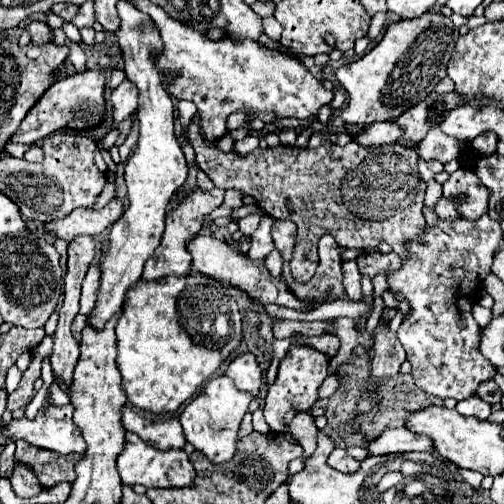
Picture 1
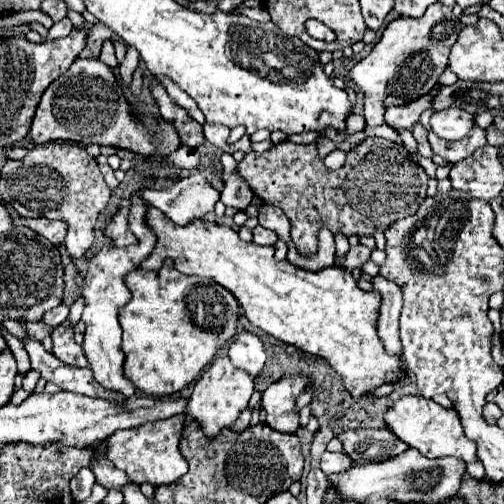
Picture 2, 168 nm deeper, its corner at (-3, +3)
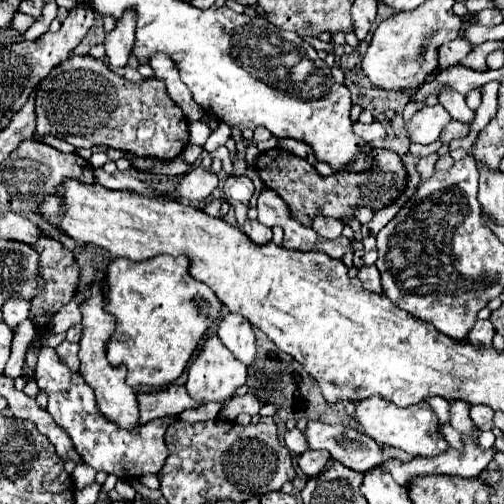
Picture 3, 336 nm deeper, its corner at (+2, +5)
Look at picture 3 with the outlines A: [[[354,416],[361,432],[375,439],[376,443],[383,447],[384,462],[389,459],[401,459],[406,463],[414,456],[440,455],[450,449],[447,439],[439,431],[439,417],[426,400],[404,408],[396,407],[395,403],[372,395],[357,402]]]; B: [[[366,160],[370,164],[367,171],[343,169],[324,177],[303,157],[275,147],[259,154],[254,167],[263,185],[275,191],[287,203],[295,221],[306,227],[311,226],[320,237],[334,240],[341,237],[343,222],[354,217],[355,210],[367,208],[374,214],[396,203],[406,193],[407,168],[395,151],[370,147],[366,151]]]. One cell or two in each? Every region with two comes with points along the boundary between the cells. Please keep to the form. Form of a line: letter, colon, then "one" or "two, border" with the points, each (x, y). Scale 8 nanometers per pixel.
A: two, border (381, 445), (396, 446), (406, 450), (413, 456)
B: two, border (342, 222), (338, 218), (318, 215), (309, 225)

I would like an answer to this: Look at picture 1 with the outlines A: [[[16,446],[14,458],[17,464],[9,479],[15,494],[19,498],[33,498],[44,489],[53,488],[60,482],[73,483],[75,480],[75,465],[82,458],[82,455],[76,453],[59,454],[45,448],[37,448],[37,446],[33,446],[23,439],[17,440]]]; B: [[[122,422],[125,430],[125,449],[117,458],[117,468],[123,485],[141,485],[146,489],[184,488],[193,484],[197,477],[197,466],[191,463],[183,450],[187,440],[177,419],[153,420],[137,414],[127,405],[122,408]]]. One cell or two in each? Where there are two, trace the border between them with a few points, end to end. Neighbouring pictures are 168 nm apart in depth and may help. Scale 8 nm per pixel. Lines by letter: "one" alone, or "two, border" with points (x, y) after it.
A: two, border (17, 463), (25, 463), (36, 476), (43, 489)
B: two, border (128, 432), (136, 433), (148, 445), (157, 449), (165, 451), (169, 449), (182, 450)

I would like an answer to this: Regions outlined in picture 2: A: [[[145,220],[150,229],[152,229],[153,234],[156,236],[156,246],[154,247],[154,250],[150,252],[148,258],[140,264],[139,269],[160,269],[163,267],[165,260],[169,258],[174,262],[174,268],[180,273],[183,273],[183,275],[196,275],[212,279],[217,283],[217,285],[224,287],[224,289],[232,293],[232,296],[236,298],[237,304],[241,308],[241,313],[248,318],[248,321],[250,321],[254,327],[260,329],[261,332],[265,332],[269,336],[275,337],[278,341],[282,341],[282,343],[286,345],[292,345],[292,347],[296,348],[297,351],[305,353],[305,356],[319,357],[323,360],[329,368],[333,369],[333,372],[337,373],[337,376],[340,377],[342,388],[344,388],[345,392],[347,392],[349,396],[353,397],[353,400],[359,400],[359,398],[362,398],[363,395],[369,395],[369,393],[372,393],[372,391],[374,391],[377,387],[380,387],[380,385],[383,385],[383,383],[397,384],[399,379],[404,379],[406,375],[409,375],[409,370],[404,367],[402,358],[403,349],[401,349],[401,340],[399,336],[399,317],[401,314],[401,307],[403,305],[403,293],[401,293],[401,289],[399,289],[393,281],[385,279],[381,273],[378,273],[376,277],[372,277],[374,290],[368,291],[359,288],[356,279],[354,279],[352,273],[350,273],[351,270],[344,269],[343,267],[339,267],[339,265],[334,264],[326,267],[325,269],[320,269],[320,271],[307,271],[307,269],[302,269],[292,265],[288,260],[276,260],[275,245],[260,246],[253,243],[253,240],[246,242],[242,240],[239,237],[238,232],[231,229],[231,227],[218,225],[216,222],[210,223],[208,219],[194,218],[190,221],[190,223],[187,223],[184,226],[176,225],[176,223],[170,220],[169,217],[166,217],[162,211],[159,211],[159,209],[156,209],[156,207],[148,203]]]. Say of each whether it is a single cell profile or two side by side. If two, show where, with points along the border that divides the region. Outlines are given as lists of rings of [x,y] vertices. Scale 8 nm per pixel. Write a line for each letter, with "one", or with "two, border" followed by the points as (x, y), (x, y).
A: two, border (374, 290), (381, 296), (376, 321), (376, 332), (388, 353), (401, 356)

